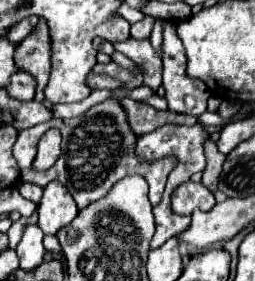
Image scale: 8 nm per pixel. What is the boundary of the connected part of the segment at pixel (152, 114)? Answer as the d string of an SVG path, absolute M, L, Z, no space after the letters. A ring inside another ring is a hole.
M130 97L122 99L122 107L128 111L128 121L132 123L132 131L136 131L136 135L146 135L164 123L176 123L176 125L196 125L198 123L198 119L192 115L158 111L158 109L146 105L146 103L134 101Z

